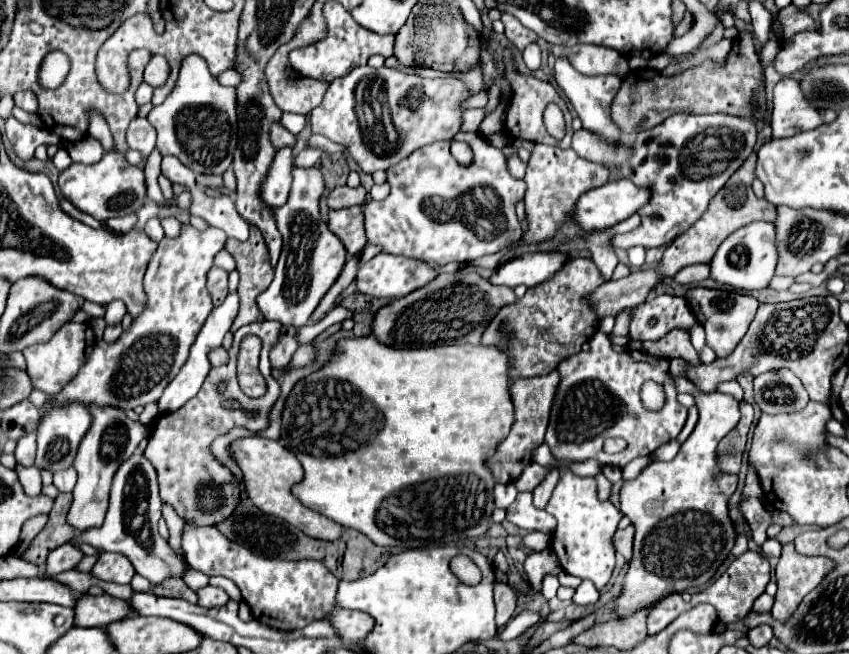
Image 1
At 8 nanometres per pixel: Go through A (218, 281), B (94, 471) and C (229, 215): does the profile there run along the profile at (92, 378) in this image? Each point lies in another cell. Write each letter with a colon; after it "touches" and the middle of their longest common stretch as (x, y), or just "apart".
A: touches (207, 287)
B: touches (107, 404)
C: touches (220, 229)

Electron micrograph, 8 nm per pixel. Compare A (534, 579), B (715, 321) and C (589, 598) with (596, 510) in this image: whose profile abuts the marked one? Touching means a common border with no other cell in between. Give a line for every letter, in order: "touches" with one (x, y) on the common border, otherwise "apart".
A: touches (556, 557)
B: apart
C: touches (593, 583)

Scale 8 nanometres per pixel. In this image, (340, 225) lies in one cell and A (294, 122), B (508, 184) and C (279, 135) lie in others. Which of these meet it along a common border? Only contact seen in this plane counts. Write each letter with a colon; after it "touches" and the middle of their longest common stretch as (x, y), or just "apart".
A: apart
B: touches (363, 225)
C: apart

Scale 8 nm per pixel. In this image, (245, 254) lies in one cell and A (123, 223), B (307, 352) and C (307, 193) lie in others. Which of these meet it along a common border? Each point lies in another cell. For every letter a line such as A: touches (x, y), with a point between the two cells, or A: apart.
A: apart
B: apart
C: touches (263, 292)

